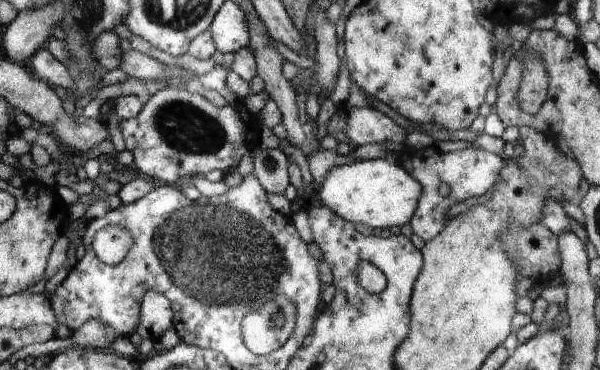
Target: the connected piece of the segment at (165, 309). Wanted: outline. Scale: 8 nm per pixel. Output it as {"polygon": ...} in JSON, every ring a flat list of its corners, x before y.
{"polygon":[[146,291,143,300,143,312,140,315,138,334,142,339,156,338,173,326,173,312,169,300,156,291]]}

